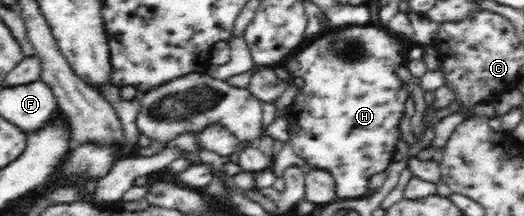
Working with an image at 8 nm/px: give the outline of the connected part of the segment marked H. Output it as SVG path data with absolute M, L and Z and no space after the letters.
M372 24L370 26L338 27L337 29L330 27L321 33L320 38L316 38L312 44L301 48L298 53L291 55L282 64L286 68L286 71L292 75L292 79L300 77L304 80L304 88L301 88L299 91L300 96L297 95L293 100L291 104L292 111L288 115L292 150L296 156L305 160L313 169L328 170L334 177L334 180L336 180L336 194L340 198L358 199L359 197L367 196L369 194L369 178L374 176L374 174L378 174L378 172L384 172L393 162L394 148L396 148L397 142L401 139L400 120L404 116L404 102L410 96L410 92L402 85L403 80L397 75L396 69L406 66L408 61L407 53L409 52L409 48L414 45L412 42L394 38L392 34L384 32L382 27L376 28Z

